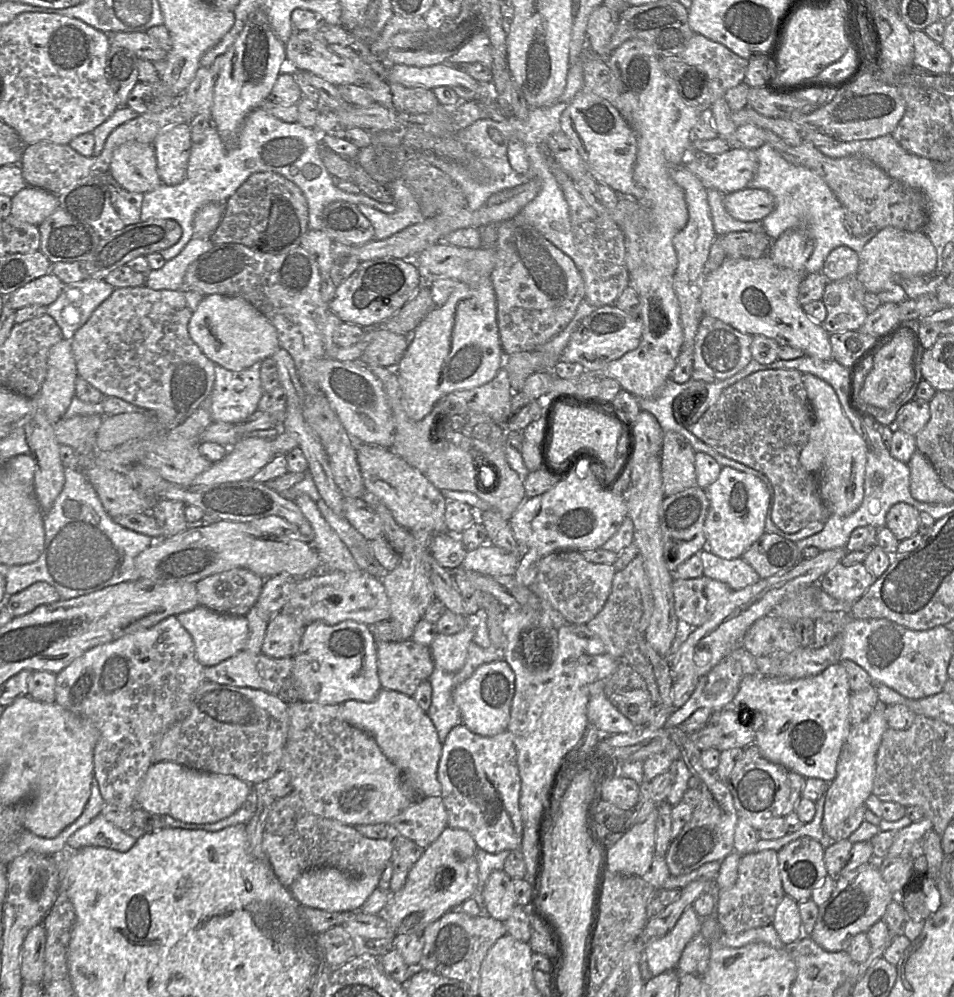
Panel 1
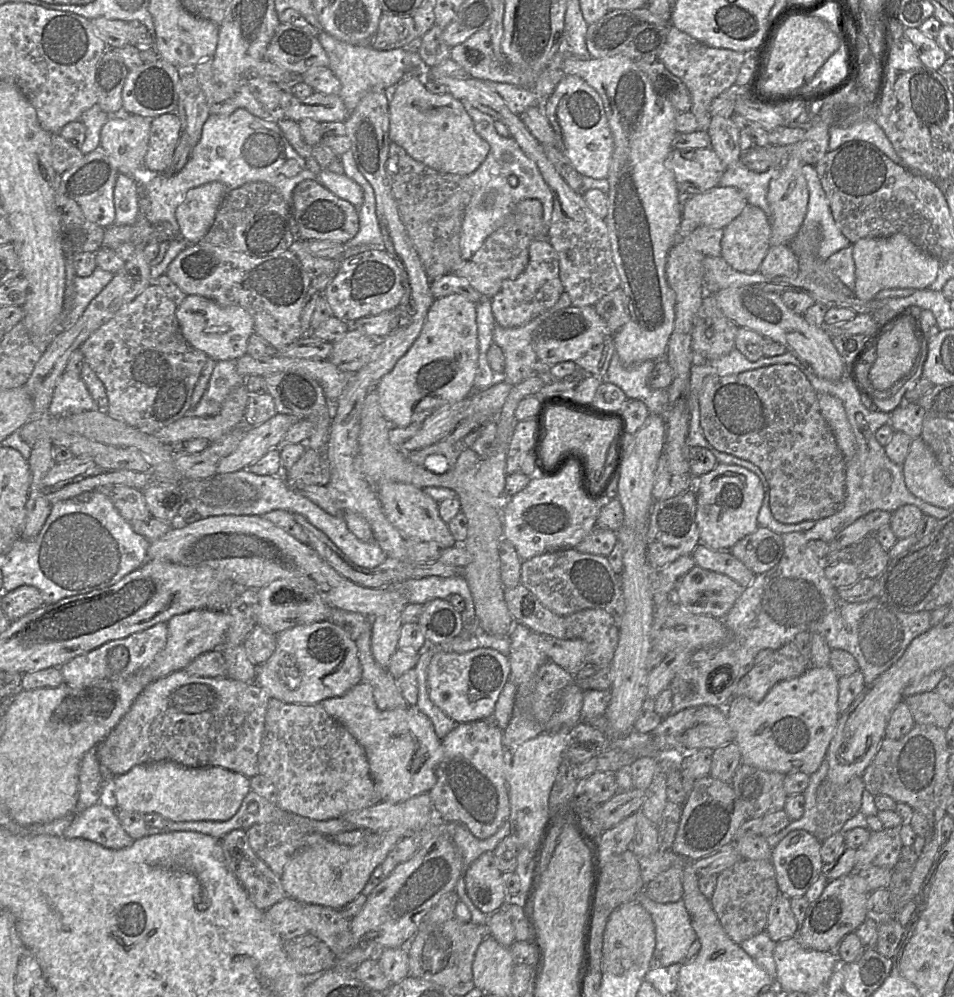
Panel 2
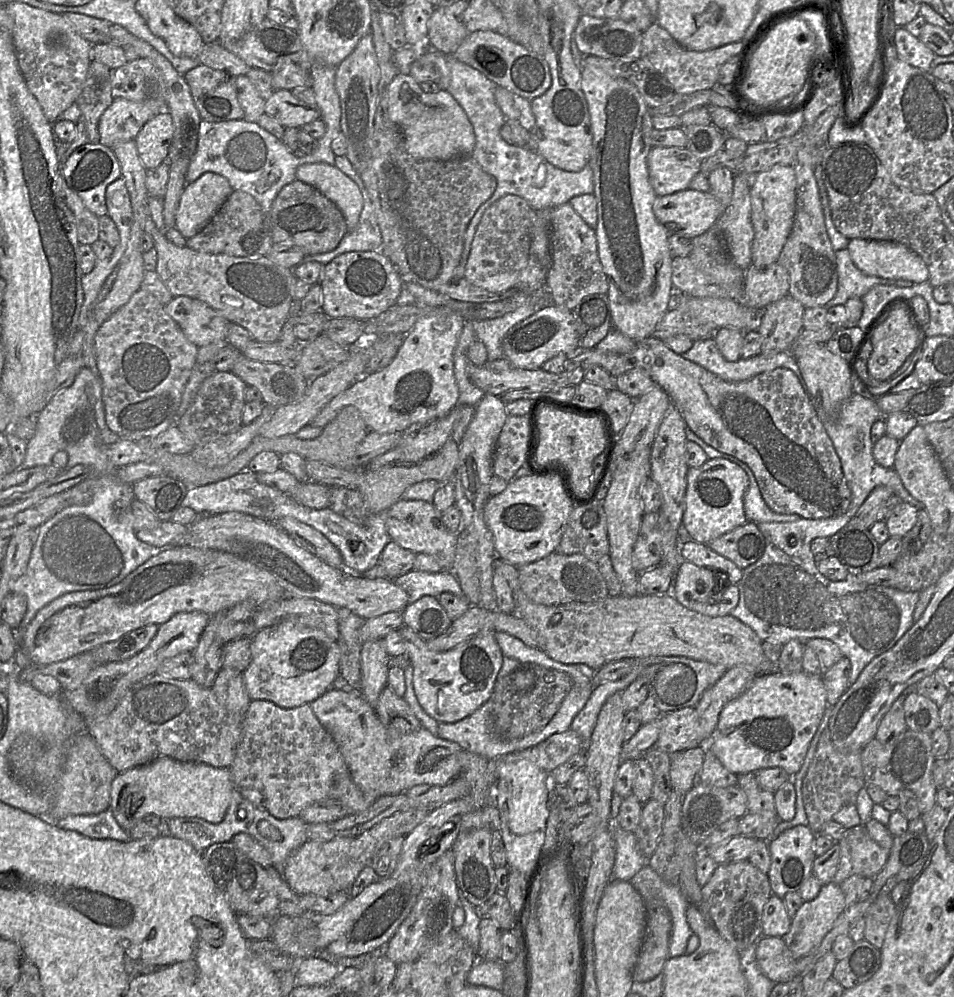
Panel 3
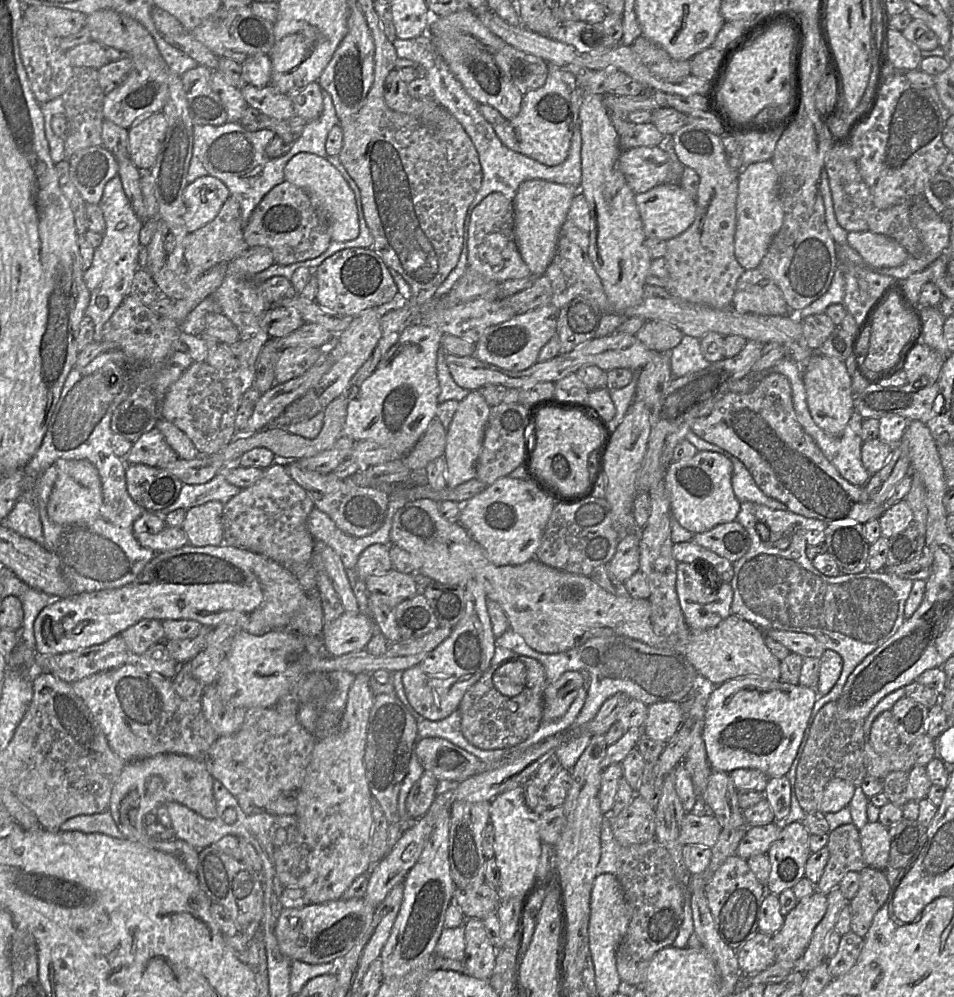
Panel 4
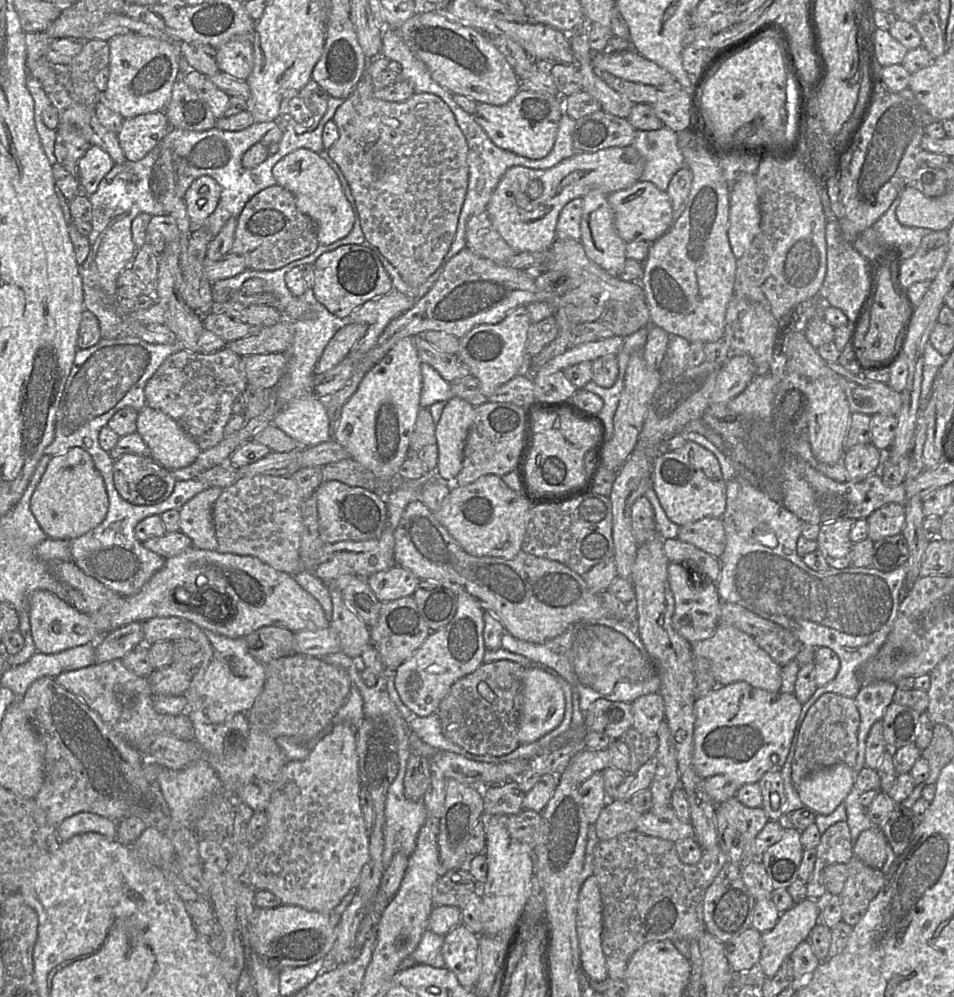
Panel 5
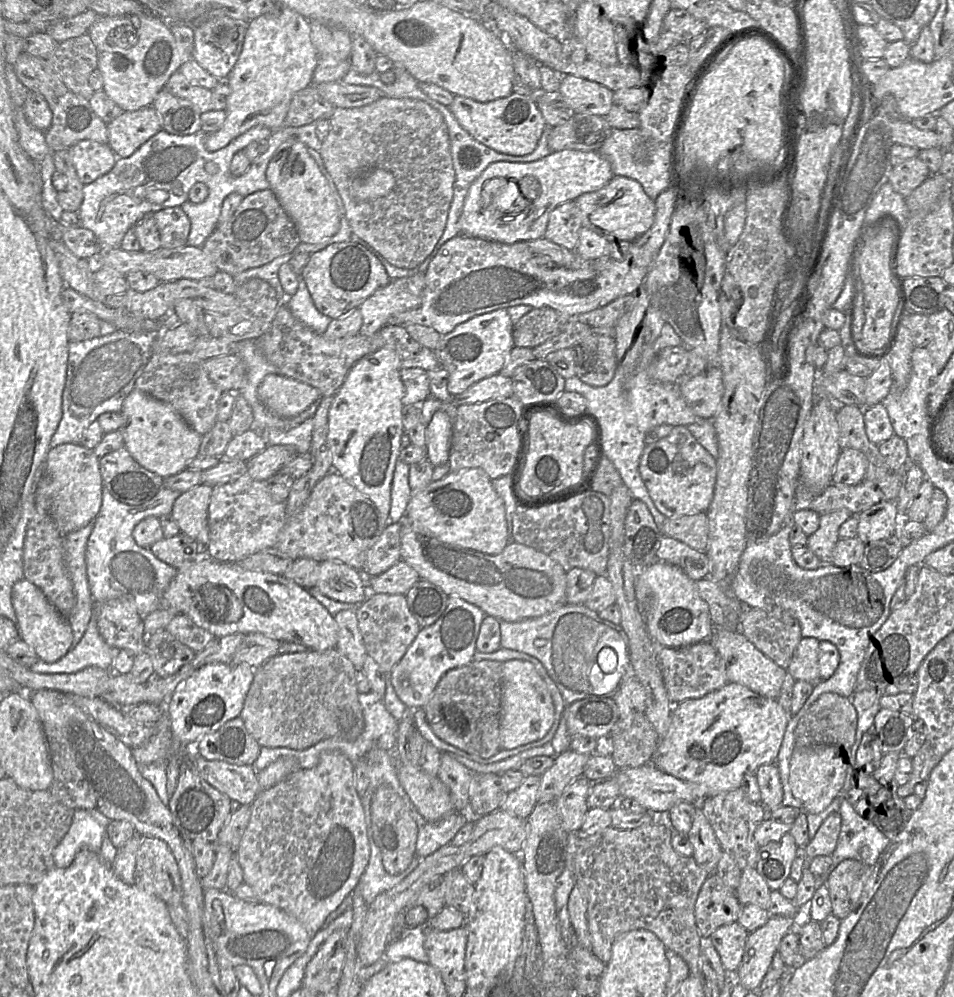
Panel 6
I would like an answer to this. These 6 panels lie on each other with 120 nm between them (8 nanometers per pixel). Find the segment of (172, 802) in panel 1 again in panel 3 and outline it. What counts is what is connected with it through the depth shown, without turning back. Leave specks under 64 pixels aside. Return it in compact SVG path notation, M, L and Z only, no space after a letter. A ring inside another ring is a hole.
M162 756L118 773L111 784L109 808L127 833L147 814L155 814L161 819L198 817L210 823L220 823L226 815L234 789L236 787L228 768Z

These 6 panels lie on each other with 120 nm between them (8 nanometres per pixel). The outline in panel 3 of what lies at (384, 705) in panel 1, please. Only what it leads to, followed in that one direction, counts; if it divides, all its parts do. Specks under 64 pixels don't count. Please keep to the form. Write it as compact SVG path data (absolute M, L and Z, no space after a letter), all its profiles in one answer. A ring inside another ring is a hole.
M329 689L312 701L310 707L320 724L336 743L354 782L366 797L373 798L374 801L382 796L404 794L408 789L419 784L427 784L430 787L444 785L461 772L459 754L462 748L458 743L433 735L424 727L407 734L390 731L382 724L374 707L363 698L358 689Z

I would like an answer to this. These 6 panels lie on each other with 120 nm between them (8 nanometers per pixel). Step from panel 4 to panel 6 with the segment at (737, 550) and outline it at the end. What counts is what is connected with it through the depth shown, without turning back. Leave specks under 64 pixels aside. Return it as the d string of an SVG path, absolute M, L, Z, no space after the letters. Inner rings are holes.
M705 512L667 518L660 528L664 536L679 540L706 554L709 546L709 522Z

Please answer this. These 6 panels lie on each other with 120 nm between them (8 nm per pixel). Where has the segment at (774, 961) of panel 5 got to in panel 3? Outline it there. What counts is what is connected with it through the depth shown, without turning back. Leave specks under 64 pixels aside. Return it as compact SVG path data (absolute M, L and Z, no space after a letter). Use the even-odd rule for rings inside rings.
M835 882L823 885L816 898L804 902L791 920L789 932L782 937L792 956L799 959L816 950L845 908L844 894Z

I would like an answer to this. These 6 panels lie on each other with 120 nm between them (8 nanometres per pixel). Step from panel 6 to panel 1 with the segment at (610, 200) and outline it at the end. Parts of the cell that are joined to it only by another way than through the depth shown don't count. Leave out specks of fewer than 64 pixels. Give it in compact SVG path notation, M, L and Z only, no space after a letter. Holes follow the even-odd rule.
M747 187L725 194L724 206L739 221L762 221L773 211L775 199L766 190Z

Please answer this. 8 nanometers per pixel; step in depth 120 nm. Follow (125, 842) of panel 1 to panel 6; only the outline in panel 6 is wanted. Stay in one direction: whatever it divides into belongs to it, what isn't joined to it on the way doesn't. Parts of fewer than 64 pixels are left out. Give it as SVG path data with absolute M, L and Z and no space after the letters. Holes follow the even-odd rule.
M76 809L68 831L52 851L54 867L68 867L82 849L99 852L105 838L108 838L106 826L98 823L87 810Z

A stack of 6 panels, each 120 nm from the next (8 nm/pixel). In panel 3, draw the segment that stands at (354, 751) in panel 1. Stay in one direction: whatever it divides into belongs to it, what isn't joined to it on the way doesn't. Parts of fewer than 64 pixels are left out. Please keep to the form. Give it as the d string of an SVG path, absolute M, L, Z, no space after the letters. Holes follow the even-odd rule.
M251 700L243 717L242 734L234 760L227 767L236 789L252 788L266 797L266 810L278 819L297 817L307 806L327 799L336 778L348 772L336 743L320 724L309 704L282 708L268 700Z

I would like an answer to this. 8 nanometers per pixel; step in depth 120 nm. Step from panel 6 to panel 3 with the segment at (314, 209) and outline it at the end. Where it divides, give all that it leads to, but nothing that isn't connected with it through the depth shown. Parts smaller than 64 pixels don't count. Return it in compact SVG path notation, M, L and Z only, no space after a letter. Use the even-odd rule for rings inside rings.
M324 162L302 164L296 170L296 180L315 187L334 202L345 218L348 231L357 226L363 206L361 191L337 167Z

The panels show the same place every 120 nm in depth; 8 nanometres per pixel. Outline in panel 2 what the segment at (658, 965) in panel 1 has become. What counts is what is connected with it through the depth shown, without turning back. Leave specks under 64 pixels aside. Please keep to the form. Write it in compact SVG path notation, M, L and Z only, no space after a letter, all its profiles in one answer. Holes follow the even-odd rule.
M642 892L638 901L651 915L655 928L655 964L666 967L686 961L691 944L698 939L683 899L673 903L657 903Z

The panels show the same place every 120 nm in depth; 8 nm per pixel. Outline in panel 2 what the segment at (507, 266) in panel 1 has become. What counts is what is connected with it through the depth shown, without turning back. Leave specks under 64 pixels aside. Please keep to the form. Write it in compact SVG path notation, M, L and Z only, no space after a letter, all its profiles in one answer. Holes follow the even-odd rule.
M546 239L535 240L529 247L529 261L525 270L516 279L505 281L500 291L492 297L495 323L504 328L523 326L550 310L563 293L556 251Z

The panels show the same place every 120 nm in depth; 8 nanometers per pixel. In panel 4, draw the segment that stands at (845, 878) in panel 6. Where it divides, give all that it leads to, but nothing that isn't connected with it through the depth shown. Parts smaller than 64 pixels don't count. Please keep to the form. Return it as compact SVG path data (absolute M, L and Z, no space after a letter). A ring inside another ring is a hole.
M866 866L860 872L860 887L849 901L851 931L865 937L874 916L885 904L890 894L890 884L883 870Z

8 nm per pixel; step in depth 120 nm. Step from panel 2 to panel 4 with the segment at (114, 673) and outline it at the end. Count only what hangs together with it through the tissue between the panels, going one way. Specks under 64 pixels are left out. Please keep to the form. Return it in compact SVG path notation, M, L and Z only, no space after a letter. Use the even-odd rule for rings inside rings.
M144 619L129 627L121 634L132 658L146 652L151 646L163 642L164 629L162 621Z

